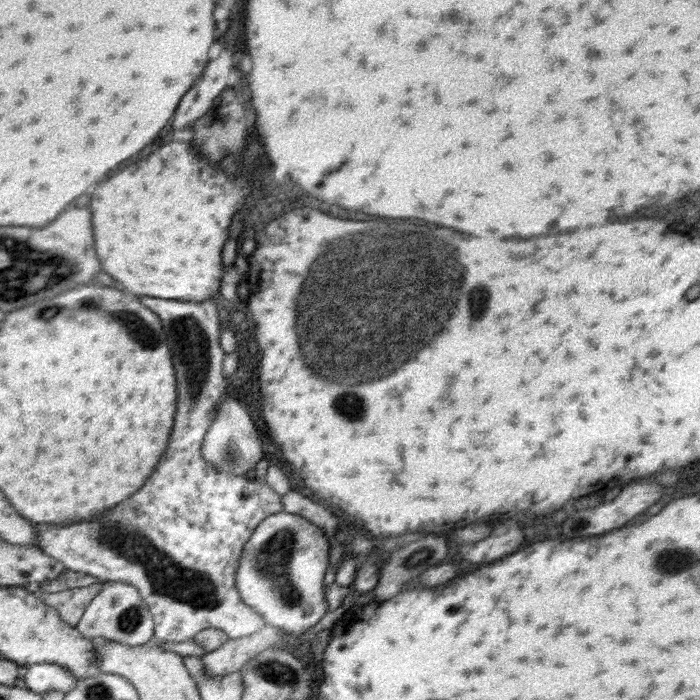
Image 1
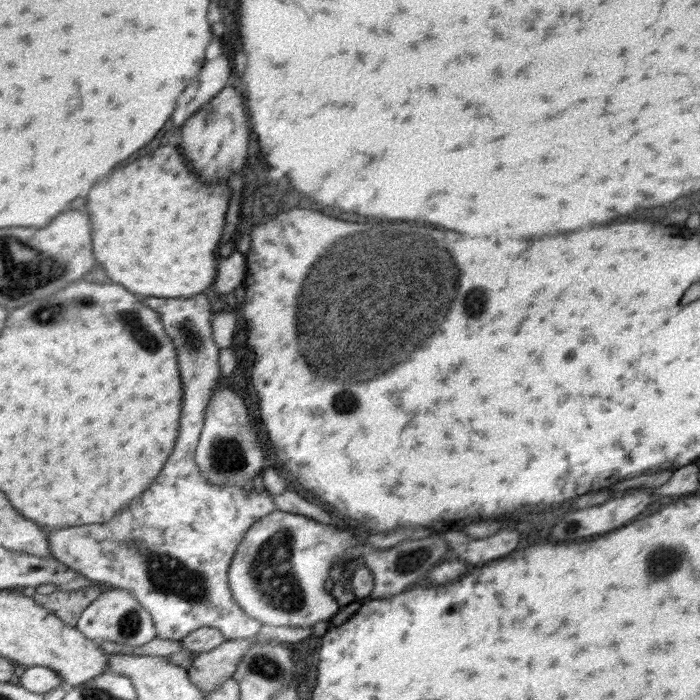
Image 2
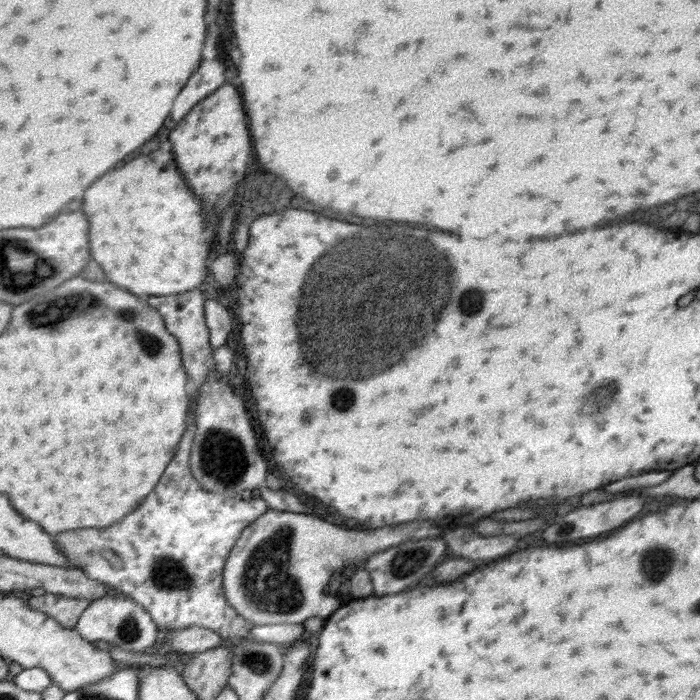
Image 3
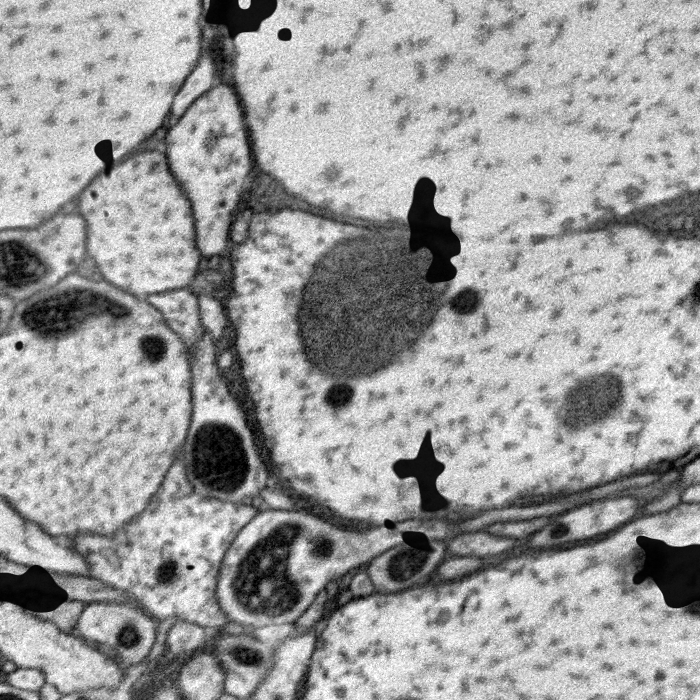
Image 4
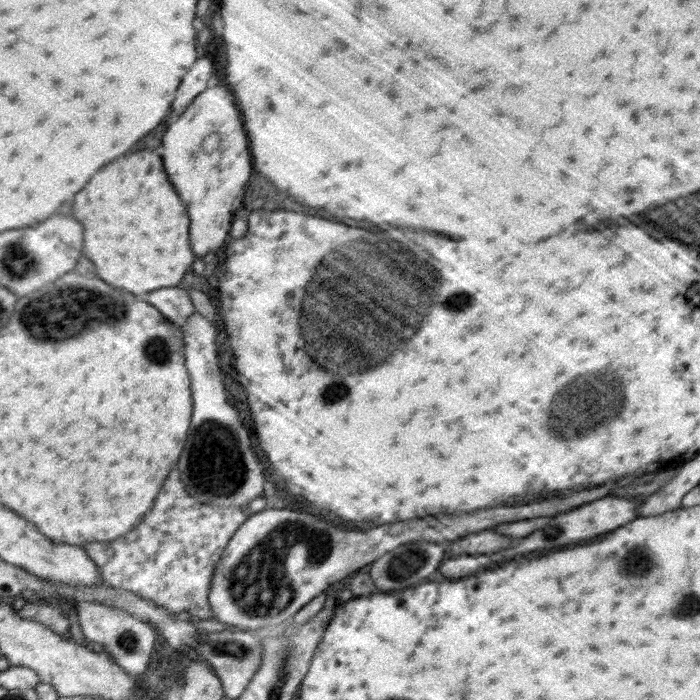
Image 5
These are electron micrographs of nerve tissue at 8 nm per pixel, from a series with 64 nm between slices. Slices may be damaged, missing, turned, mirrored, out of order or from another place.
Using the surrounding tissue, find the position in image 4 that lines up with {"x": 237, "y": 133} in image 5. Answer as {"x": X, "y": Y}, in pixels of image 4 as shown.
{"x": 237, "y": 133}

